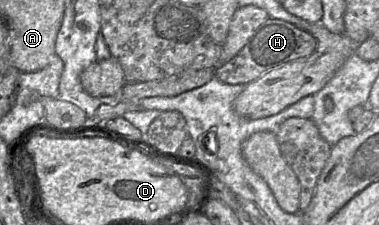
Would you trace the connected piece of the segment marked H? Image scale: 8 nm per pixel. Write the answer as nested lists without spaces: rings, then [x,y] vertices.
[[[269,17],[233,59],[215,70],[215,78],[226,84],[247,85],[285,63],[310,56],[316,46],[316,39],[307,31],[284,20]]]

